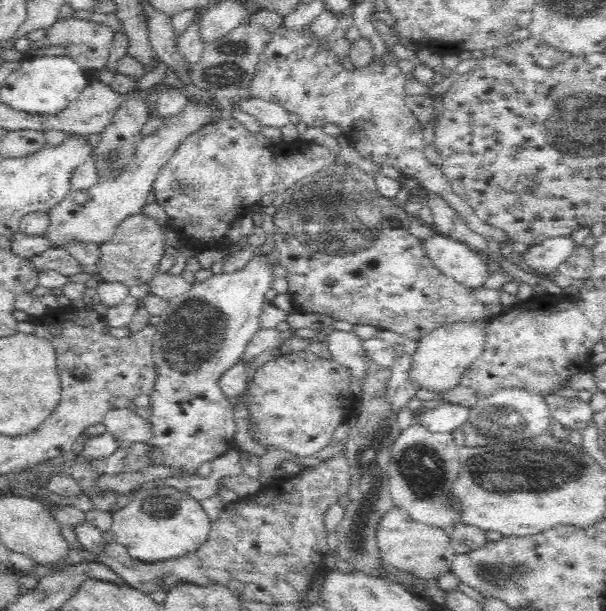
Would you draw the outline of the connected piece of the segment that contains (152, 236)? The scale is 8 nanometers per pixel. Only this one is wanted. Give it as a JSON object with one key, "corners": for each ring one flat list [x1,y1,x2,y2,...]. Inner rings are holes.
{"corners":[[141,212,128,217,115,229,107,241,99,244,99,257,95,261,95,277,102,282,121,281,125,285,141,285,158,273,159,261,164,253,163,228]]}

